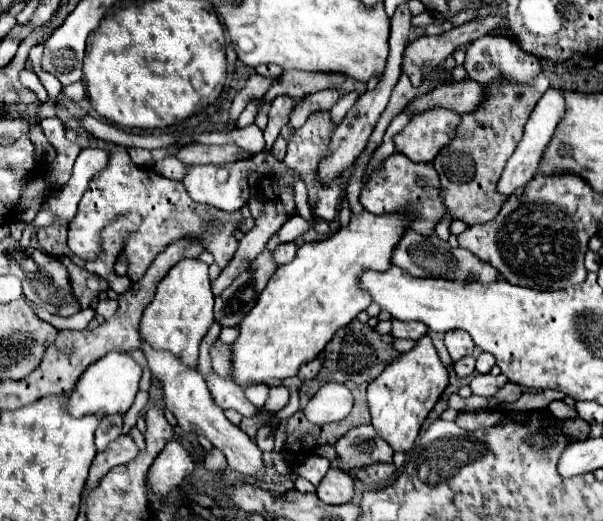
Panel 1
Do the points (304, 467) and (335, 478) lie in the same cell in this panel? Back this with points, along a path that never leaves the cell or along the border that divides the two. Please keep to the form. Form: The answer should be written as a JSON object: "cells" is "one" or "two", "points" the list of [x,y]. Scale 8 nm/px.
{"cells":"two","points":[[316,487],[320,485],[322,478],[324,478],[326,472],[328,472],[328,470],[331,468],[331,465]]}

